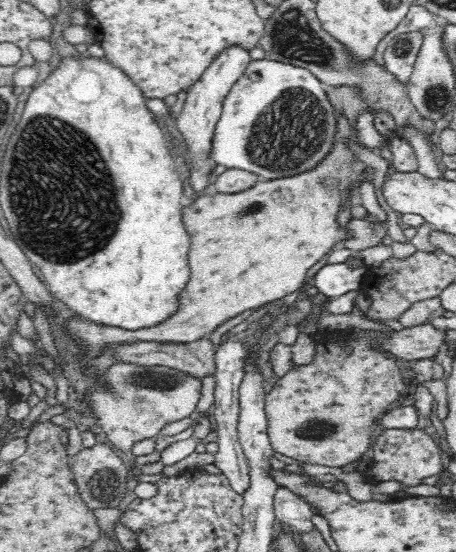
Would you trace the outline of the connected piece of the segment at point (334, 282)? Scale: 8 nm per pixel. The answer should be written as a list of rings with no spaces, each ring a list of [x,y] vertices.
[[[350,257],[341,264],[326,264],[314,275],[313,292],[323,292],[326,297],[340,297],[362,287],[369,266],[364,262],[355,265]]]

